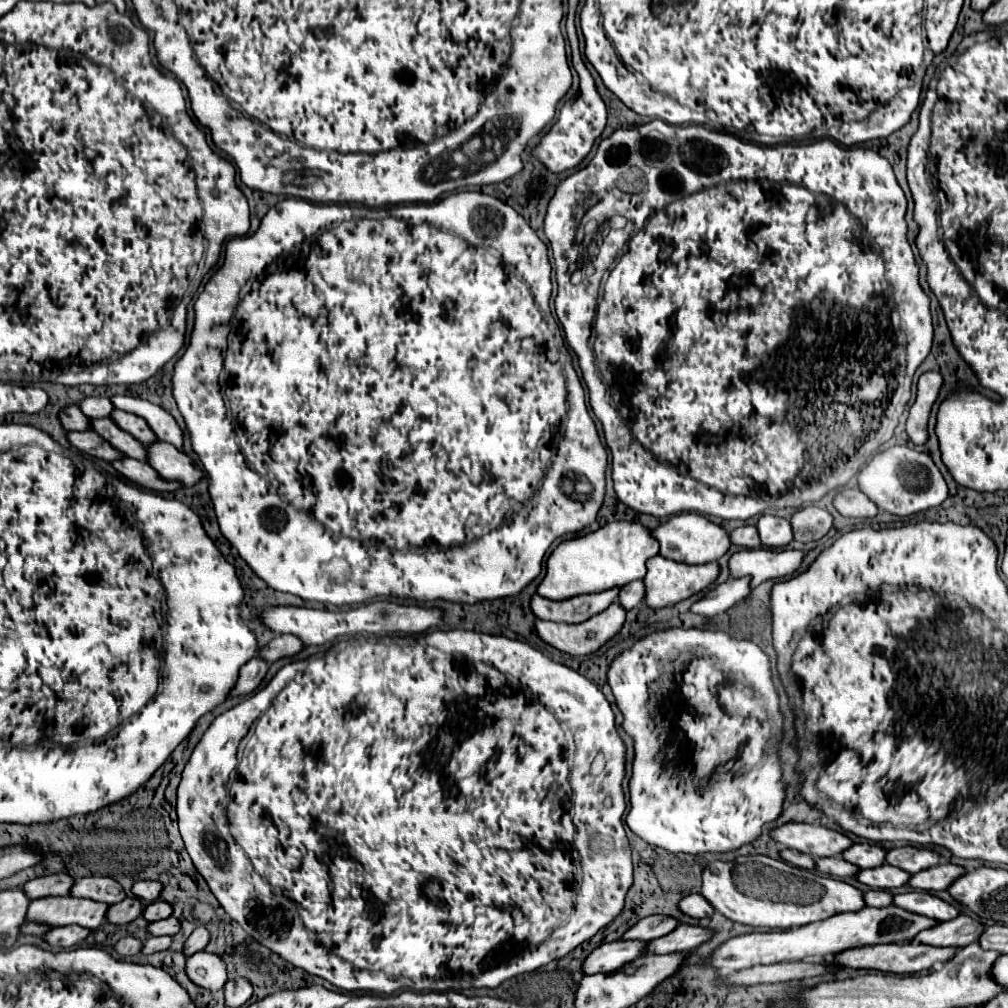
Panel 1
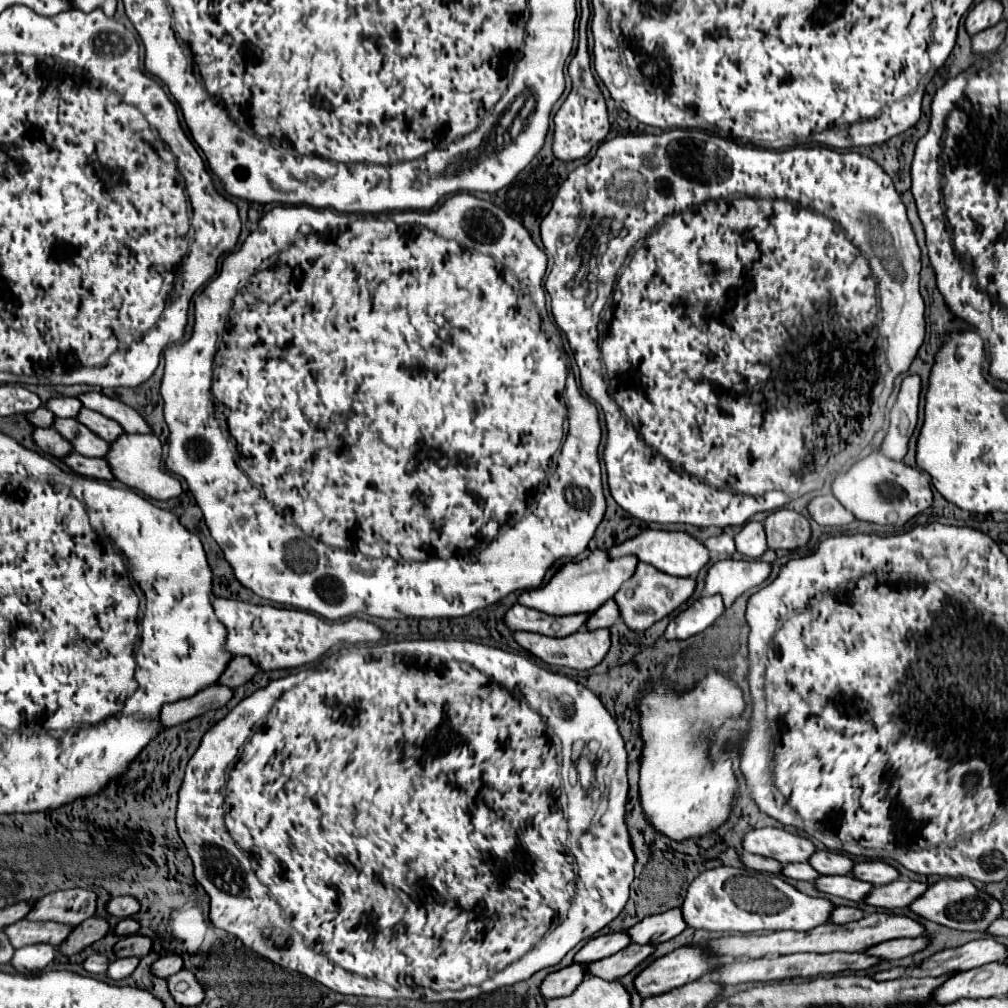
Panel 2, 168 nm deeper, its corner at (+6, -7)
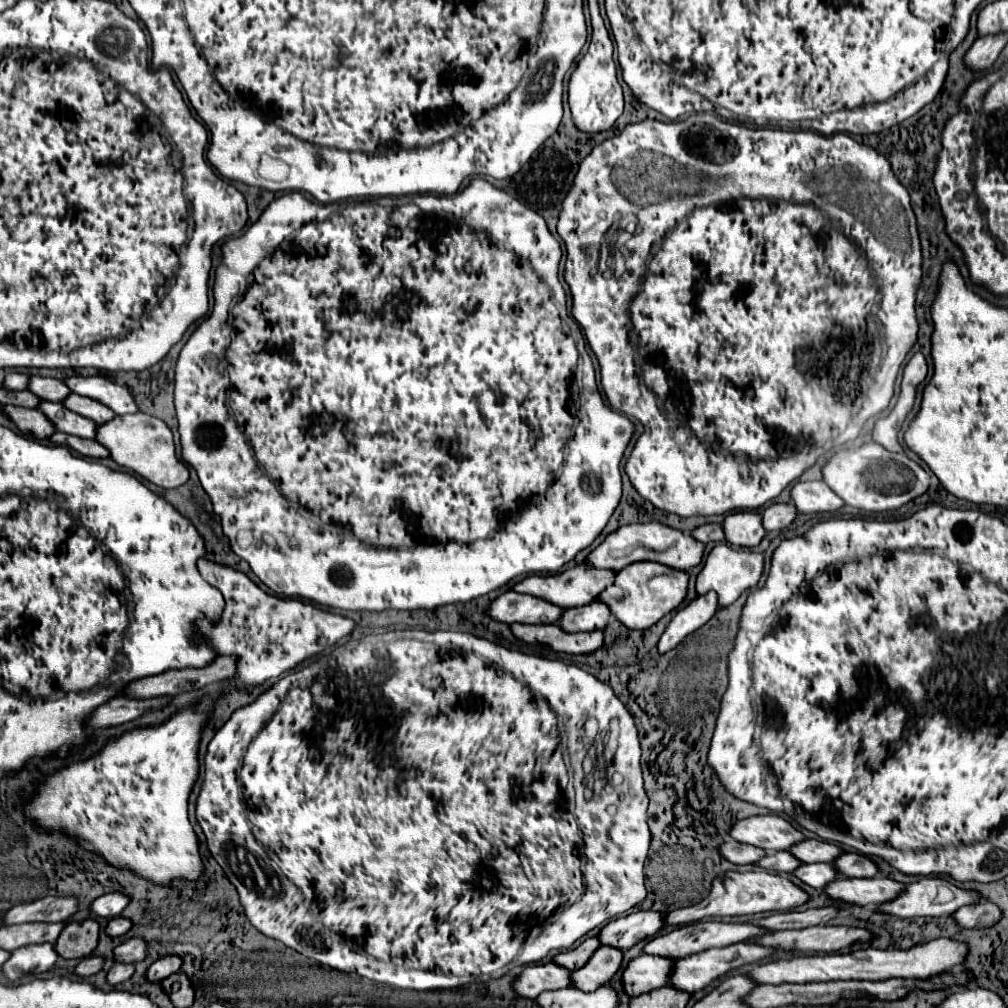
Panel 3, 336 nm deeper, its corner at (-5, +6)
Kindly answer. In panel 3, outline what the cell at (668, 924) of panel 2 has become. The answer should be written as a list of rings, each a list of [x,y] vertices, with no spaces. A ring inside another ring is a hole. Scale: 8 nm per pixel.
[[[636,911],[626,917],[612,919],[600,931],[600,941],[602,945],[612,945],[626,951],[638,941],[658,935],[658,931],[666,925],[664,917],[666,913],[662,911]]]

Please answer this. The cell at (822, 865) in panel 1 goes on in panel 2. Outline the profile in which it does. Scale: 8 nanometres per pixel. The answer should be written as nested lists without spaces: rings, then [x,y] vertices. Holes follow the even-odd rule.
[[[785,864],[783,866],[783,872],[781,872],[785,878],[793,878],[793,880],[815,880],[819,878],[815,874],[815,870],[809,866],[809,864]]]

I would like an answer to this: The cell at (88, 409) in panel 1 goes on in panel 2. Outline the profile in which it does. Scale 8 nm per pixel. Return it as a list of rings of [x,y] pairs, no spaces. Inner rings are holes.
[[[51,398],[45,404],[47,410],[51,410],[57,418],[75,418],[81,410],[81,402],[77,398]]]

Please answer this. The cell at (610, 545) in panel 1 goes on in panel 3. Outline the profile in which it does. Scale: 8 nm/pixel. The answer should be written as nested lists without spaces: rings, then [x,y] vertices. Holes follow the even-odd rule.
[[[580,563],[572,569],[566,569],[564,573],[558,573],[558,575],[546,575],[544,579],[536,579],[536,575],[530,575],[526,579],[522,579],[520,583],[514,585],[514,591],[518,593],[526,593],[526,595],[534,595],[534,597],[540,597],[548,603],[554,603],[554,605],[560,605],[564,609],[570,609],[570,607],[582,607],[582,605],[588,605],[592,601],[598,599],[598,595],[608,587],[612,585],[616,577],[616,571],[612,569],[596,569],[592,565],[586,565],[586,563]]]

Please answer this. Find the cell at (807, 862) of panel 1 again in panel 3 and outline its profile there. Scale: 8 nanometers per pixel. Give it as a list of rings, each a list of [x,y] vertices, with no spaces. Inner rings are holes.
[[[728,839],[724,841],[724,845],[720,847],[722,849],[722,857],[726,857],[728,861],[736,863],[736,865],[748,865],[748,863],[756,863],[760,861],[762,857],[766,857],[768,853],[760,847],[754,847],[754,845],[744,845],[736,839]]]

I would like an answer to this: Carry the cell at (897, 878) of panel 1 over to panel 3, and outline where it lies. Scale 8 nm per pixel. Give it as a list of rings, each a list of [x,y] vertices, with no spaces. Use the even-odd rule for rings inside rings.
[[[812,863],[812,865],[800,865],[796,875],[810,887],[824,889],[828,883],[840,879],[842,875],[834,869],[832,863]]]

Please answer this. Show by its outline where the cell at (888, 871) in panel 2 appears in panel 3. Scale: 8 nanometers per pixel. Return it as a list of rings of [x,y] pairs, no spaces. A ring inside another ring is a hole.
[[[844,853],[834,861],[834,867],[844,877],[876,877],[880,873],[878,865],[862,853]]]

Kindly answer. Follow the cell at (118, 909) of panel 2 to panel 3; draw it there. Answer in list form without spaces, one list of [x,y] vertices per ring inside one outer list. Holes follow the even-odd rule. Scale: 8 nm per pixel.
[[[112,891],[112,893],[98,897],[92,903],[92,911],[98,917],[118,917],[124,911],[124,907],[128,907],[128,903],[130,903],[130,895],[120,893],[120,891]]]

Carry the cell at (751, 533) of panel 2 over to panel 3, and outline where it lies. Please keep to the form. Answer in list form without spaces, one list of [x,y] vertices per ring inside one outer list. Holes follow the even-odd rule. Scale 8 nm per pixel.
[[[752,511],[732,513],[724,519],[722,525],[726,531],[726,539],[738,547],[756,547],[766,535],[762,515]]]

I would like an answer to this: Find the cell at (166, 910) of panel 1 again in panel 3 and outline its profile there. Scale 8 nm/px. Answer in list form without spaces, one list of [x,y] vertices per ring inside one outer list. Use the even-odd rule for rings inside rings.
[[[116,917],[116,919],[112,919],[112,921],[108,923],[106,933],[108,933],[110,937],[118,937],[118,935],[124,935],[130,927],[132,927],[132,921],[130,921],[130,919],[126,919],[126,917]]]

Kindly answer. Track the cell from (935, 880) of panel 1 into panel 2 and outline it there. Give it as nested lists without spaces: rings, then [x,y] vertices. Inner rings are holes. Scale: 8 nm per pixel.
[[[895,880],[885,886],[875,886],[871,894],[863,898],[863,902],[875,908],[885,908],[885,910],[907,908],[913,900],[917,900],[925,892],[925,888],[927,884],[921,884],[921,882]]]

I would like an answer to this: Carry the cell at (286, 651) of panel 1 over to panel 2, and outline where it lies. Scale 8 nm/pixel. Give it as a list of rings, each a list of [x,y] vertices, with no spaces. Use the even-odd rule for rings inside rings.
[[[235,656],[229,666],[225,668],[225,672],[221,674],[221,678],[217,680],[217,684],[221,686],[229,686],[229,688],[239,688],[243,686],[247,680],[251,680],[257,672],[257,666],[245,658],[245,656]]]

